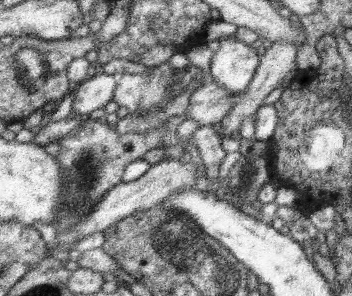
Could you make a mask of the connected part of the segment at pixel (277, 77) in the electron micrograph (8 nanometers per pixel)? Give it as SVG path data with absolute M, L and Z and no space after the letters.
M276 42L266 49L264 55L261 55L260 62L257 67L257 73L253 77L253 81L249 83L243 94L238 97L236 105L230 110L230 113L226 114L226 117L222 119L222 127L220 135L221 137L231 137L237 140L241 139L240 126L244 119L250 117L254 119L254 114L260 109L260 106L264 105L265 97L274 91L274 88L278 87L283 77L286 77L290 71L299 71L298 65L296 65L298 46L292 42Z

